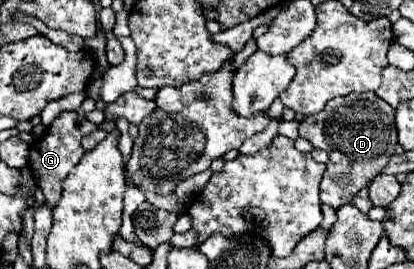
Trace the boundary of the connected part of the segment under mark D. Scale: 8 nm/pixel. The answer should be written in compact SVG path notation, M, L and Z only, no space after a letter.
M348 94L334 98L320 114L306 116L298 130L300 136L310 140L314 148L330 154L320 184L320 200L332 208L352 202L358 190L368 186L388 164L388 158L394 154L394 146L398 144L394 108L376 94Z

